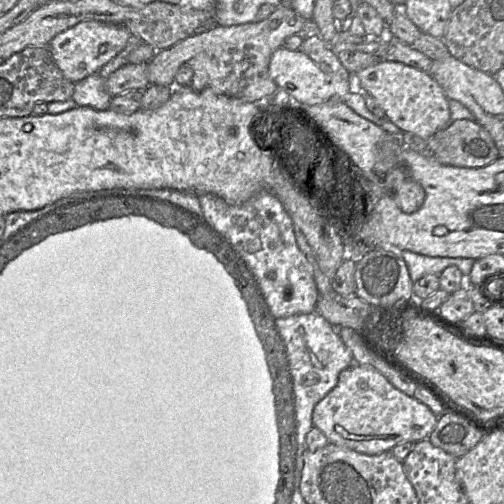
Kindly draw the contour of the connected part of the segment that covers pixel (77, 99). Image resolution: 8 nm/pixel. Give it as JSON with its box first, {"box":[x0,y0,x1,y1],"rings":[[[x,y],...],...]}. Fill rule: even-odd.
{"box":[72,74,112,110],"rings":[[[93,74],[74,84],[72,99],[78,107],[107,110],[112,96],[105,89],[105,79]]]}

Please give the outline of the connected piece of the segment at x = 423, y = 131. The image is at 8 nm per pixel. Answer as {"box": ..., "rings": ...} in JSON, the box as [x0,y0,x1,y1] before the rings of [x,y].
{"box":[355,60,450,138],"rings":[[[382,60],[377,64],[355,73],[361,91],[370,94],[385,112],[385,117],[404,132],[411,132],[419,137],[428,138],[444,129],[450,119],[449,99],[431,74],[396,61]]]}

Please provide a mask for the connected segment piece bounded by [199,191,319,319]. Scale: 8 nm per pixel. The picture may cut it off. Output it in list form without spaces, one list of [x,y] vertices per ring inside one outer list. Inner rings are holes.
[[[261,191],[239,205],[230,205],[210,193],[199,193],[199,202],[204,220],[230,242],[256,277],[275,319],[315,311],[319,292],[313,278],[313,267],[297,244],[292,218],[271,191]]]

